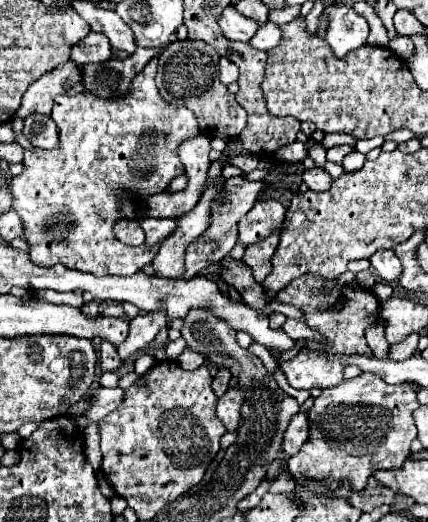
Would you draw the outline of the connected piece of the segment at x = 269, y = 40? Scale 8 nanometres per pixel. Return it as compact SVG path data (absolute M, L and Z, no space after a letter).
M267 22L263 28L257 30L253 40L249 40L249 46L255 50L271 50L279 44L279 40L281 40L279 26L273 22Z

